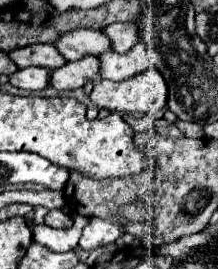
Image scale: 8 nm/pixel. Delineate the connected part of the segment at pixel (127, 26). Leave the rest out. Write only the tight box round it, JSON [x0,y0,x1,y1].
[105,23,141,53]

